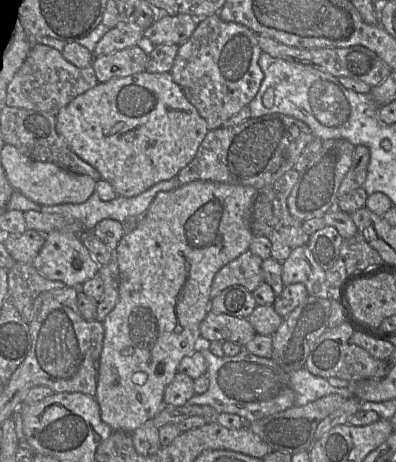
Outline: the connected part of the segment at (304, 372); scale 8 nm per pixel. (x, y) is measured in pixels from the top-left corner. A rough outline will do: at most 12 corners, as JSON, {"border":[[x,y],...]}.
{"border":[[305,367],[290,375],[295,405],[330,394],[354,396],[354,384],[336,388]]}

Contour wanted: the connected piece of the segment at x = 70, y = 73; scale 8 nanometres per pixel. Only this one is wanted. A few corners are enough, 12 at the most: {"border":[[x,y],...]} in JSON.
{"border":[[30,41],[4,106],[56,115],[98,81]]}

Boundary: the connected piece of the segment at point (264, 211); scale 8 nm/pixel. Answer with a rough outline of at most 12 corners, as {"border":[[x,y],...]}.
{"border":[[291,169],[258,190],[253,237],[271,242],[283,263],[310,238],[290,214],[288,196],[300,173]]}

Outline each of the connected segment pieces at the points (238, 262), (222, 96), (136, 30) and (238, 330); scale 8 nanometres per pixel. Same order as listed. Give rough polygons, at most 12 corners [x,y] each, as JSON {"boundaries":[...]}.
{"boundaries":[[[247,250],[214,276],[210,298],[264,282],[262,259]],[[198,19],[170,74],[208,129],[264,79],[256,33]],[[119,23],[98,41],[93,56],[133,47],[143,40],[137,25]],[[209,311],[203,343],[244,346],[256,334],[246,318]]]}

